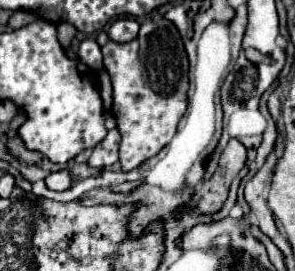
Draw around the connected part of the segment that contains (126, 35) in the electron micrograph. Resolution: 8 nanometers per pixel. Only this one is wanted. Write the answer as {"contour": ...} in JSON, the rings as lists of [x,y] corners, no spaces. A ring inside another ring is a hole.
{"contour":[[[119,18],[109,28],[109,38],[113,42],[129,42],[137,36],[139,24],[133,18]]]}

